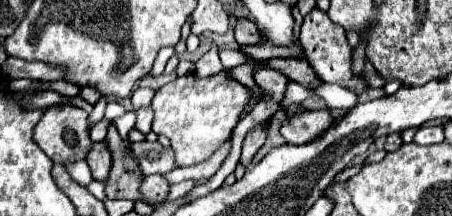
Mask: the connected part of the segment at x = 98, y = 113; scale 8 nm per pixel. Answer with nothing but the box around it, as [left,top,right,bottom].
[90,94,108,126]

